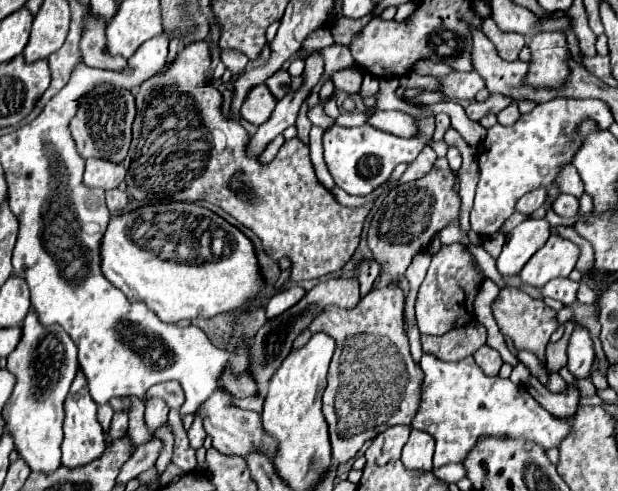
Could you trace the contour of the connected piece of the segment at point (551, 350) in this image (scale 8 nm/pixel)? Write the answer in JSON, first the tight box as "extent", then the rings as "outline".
{"extent":[546,322,574,372],"outline":[[[566,322],[564,324],[565,333],[563,337],[555,342],[549,342],[546,347],[546,369],[550,372],[558,372],[561,368],[567,365],[567,346],[568,340],[574,330],[574,322]]]}

